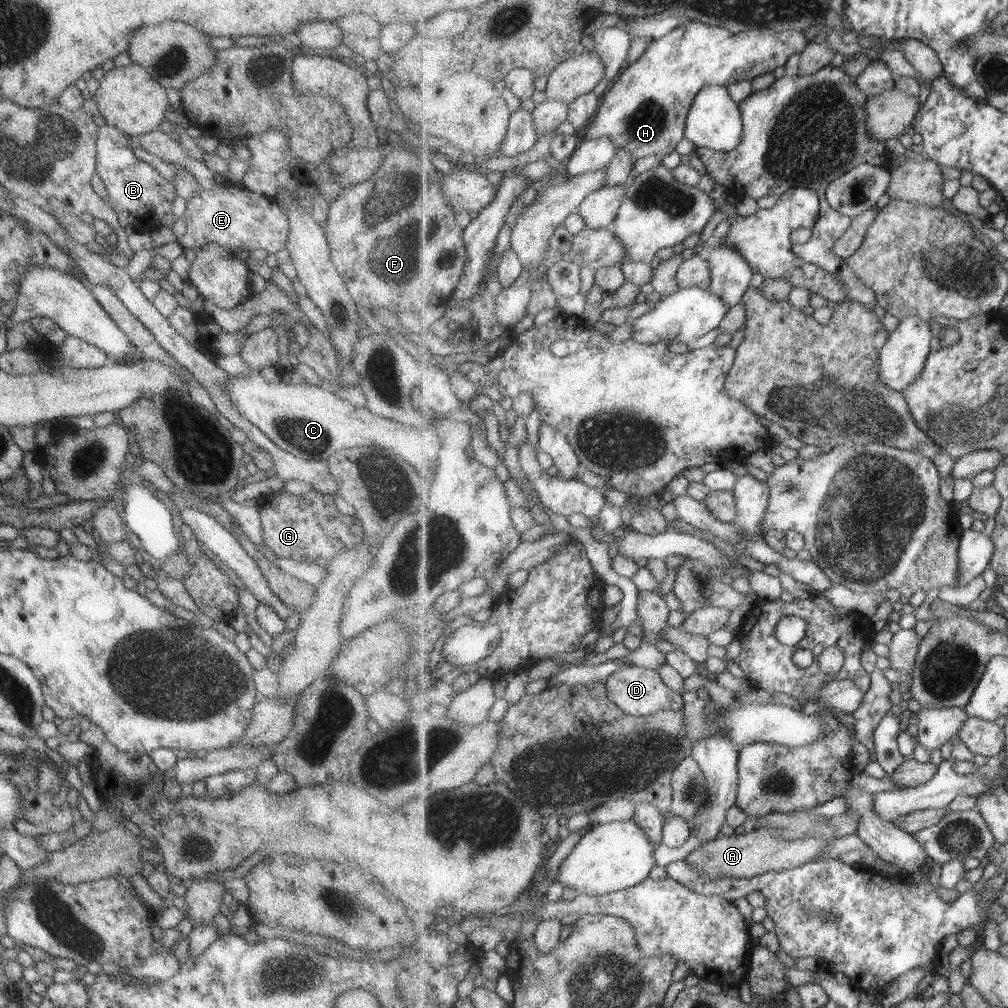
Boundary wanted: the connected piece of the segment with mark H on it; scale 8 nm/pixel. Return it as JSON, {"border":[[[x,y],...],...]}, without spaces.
{"border":[[[689,19],[665,36],[649,41],[645,52],[627,65],[620,72],[617,82],[609,86],[601,97],[602,103],[597,116],[578,134],[583,142],[608,137],[616,146],[617,152],[624,150],[636,159],[653,154],[669,156],[686,136],[686,118],[699,91],[707,85],[728,87],[734,82],[752,81],[755,77],[772,73],[778,66],[787,64],[789,56],[800,55],[807,48],[805,44],[805,34],[795,29],[780,33],[769,29],[753,29],[733,34],[726,28],[712,27]]]}

